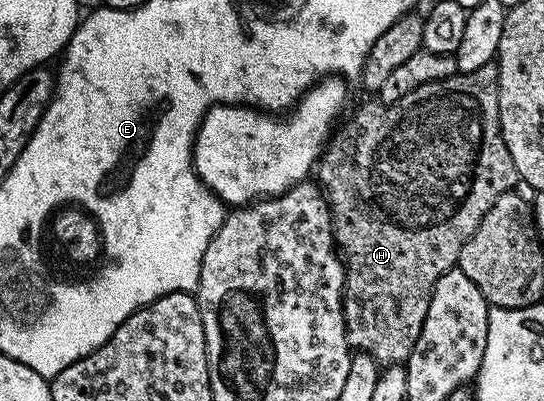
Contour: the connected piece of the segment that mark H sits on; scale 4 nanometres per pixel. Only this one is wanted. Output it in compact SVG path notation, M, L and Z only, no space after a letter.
M446 77L433 83L425 83L405 99L397 99L392 105L384 105L378 99L371 99L368 105L363 105L351 118L347 125L334 130L329 144L317 162L317 181L325 190L327 204L330 205L334 217L335 243L343 258L345 276L343 278L343 318L347 324L347 344L352 350L367 353L380 366L403 365L411 357L413 347L421 335L421 327L425 323L425 315L429 311L429 299L435 290L435 284L459 263L461 247L477 231L478 225L485 215L495 209L491 197L514 190L519 181L519 172L513 163L513 155L509 155L509 147L505 147L505 139L499 122L499 83L491 79L488 85L463 85L459 89L455 77Z

